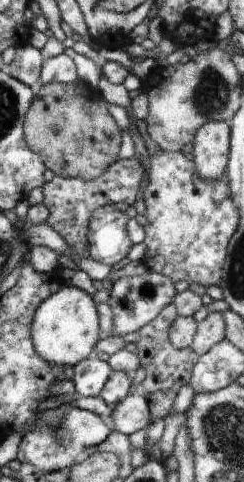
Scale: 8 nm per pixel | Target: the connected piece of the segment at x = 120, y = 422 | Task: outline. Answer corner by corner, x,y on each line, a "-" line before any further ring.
138,395
126,397
120,405
114,407
114,415
110,421
112,421
112,429
124,435
132,435
144,429
148,423
152,423
152,409
148,399

